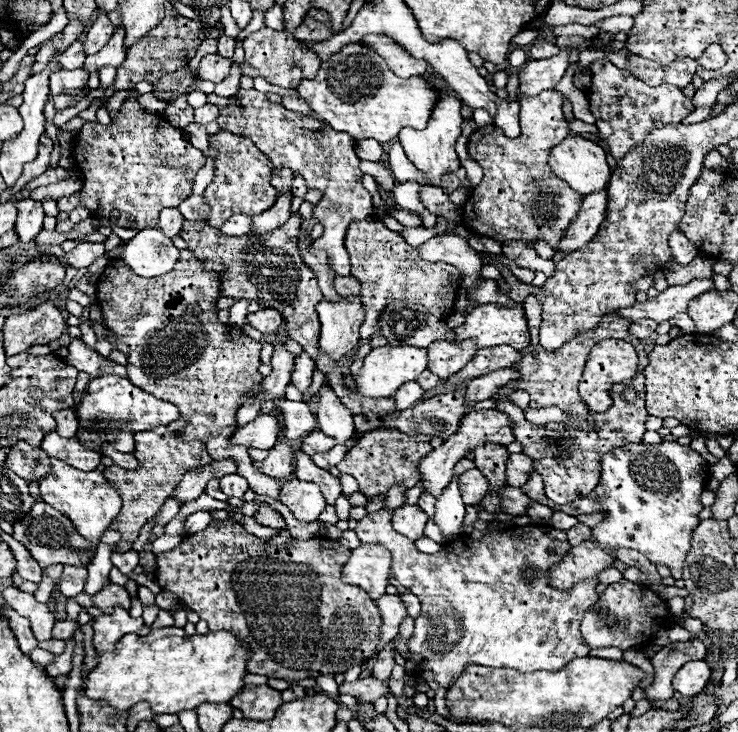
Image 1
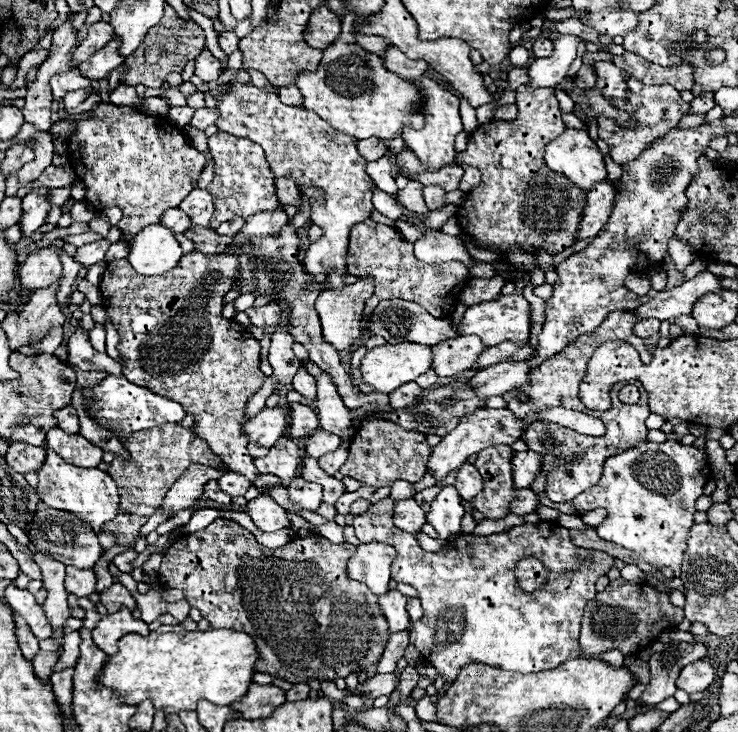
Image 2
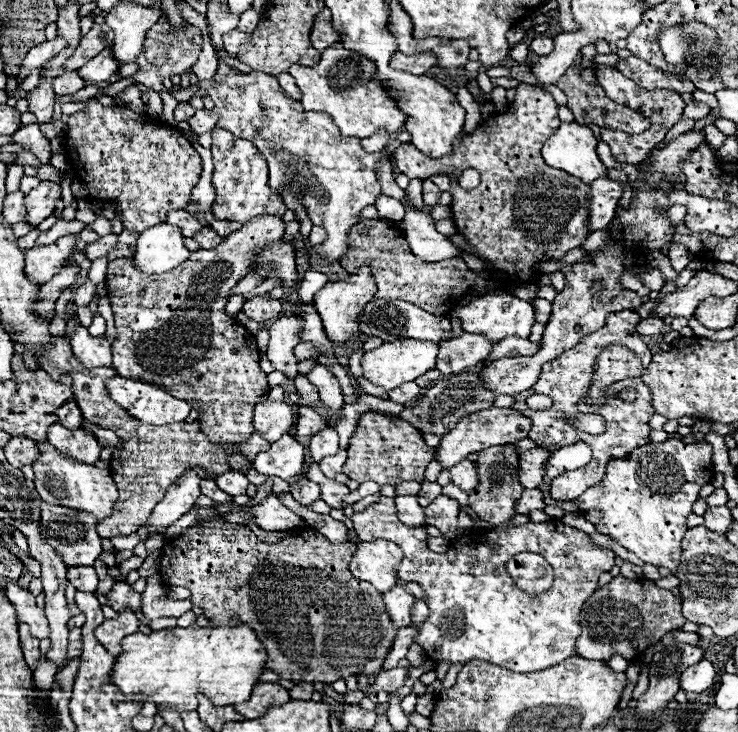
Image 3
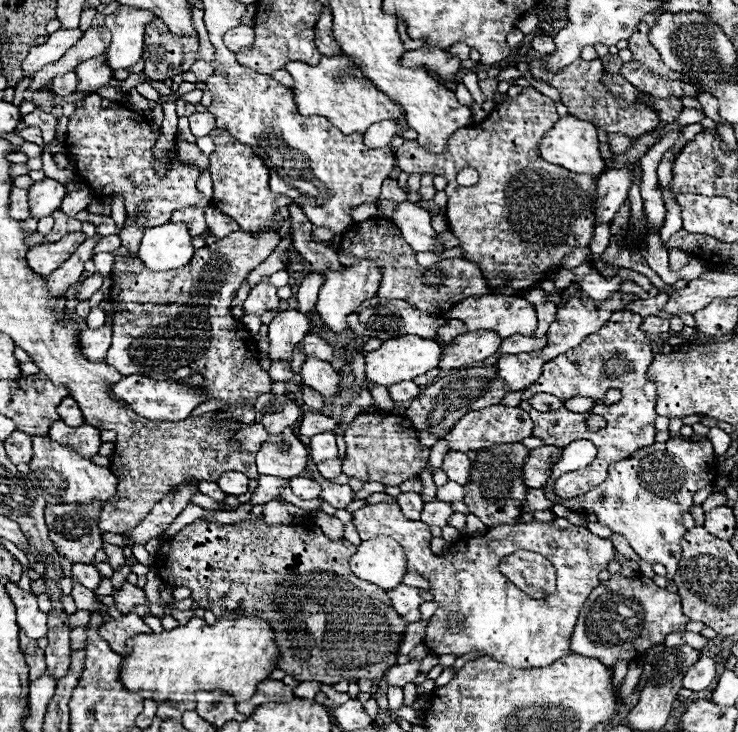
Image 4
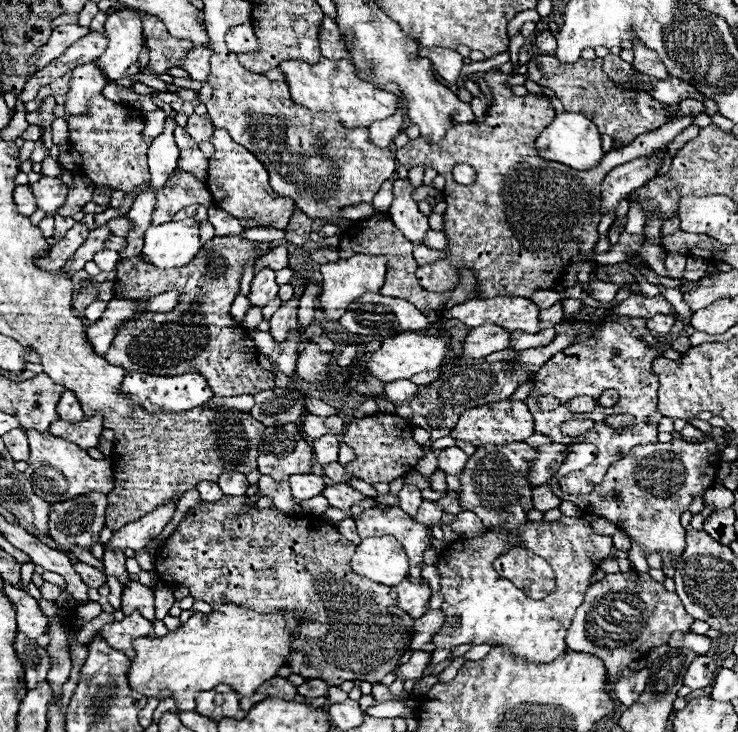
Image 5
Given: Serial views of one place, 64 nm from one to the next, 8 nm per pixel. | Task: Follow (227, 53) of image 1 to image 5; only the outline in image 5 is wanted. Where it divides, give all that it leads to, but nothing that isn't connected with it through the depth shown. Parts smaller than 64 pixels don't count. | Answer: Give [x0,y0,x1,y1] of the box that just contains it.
[226,22,258,54]

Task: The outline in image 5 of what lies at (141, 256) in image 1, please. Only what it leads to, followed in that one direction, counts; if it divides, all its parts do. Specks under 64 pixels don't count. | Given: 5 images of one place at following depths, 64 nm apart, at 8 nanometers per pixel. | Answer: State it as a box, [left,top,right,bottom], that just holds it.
[142,220,202,268]

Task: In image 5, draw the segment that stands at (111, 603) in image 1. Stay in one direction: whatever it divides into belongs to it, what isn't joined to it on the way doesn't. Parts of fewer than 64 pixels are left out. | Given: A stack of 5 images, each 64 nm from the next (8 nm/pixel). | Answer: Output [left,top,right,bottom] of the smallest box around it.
[120,582,156,618]

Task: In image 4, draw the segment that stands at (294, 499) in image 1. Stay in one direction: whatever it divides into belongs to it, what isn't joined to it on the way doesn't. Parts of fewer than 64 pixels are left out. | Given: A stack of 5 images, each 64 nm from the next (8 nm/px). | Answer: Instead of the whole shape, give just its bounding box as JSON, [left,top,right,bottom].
[290,476,322,500]

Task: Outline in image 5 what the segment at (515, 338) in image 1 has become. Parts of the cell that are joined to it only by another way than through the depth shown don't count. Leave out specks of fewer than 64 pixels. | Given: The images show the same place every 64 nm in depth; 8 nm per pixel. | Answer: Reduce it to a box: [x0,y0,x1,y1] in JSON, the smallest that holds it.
[442,296,538,332]

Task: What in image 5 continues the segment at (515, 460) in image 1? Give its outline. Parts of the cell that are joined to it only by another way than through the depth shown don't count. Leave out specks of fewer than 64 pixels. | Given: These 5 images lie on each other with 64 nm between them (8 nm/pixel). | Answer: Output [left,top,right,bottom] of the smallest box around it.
[528,444,566,486]

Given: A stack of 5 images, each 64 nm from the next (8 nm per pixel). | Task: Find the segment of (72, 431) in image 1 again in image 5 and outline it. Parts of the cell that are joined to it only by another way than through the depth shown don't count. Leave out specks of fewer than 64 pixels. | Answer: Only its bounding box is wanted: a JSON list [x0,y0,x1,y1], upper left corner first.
[56,390,84,422]

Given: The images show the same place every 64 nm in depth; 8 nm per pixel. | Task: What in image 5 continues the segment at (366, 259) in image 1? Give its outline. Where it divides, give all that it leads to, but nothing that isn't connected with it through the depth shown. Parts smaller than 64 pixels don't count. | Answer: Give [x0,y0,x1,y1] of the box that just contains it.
[338,212,478,312]

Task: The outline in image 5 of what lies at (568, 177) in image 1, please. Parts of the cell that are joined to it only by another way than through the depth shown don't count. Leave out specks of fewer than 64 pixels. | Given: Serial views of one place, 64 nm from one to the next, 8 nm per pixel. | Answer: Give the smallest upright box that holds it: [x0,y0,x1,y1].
[536,112,604,170]

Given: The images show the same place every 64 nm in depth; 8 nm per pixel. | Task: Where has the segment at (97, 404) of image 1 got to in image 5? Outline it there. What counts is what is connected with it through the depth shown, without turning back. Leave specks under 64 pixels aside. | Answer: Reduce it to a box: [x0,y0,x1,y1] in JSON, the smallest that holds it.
[120,372,214,414]

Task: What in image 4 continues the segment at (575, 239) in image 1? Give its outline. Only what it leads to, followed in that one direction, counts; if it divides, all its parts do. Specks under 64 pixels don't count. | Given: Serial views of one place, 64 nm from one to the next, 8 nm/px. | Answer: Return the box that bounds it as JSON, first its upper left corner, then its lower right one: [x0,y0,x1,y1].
[596,170,632,224]

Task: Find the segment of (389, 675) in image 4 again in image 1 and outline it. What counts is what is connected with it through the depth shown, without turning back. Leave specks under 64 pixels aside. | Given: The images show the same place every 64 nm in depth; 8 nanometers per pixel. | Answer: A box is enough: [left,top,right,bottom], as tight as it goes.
[338,678,388,702]

